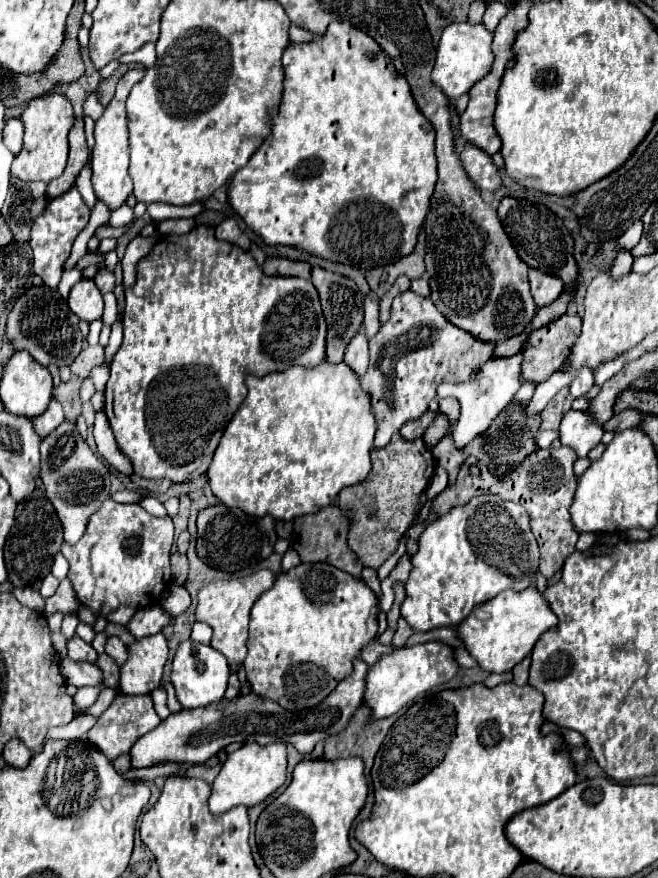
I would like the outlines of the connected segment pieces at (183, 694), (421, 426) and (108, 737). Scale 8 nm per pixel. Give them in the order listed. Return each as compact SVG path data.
M187 640L187 642L181 642L175 652L171 682L177 690L177 700L181 702L183 708L199 708L199 706L209 706L223 700L229 674L231 674L229 664L221 656L221 652L217 652L211 646Z
M425 412L425 416L421 416L419 420L415 420L415 422L411 422L411 424L405 424L403 426L403 430L401 430L401 436L405 438L405 440L413 440L413 438L417 438L417 436L423 436L425 434L425 430L431 426L431 422L437 418L437 412L433 414L433 412Z
M117 694L117 698L113 700L113 704L97 718L97 724L89 730L87 738L89 742L93 742L109 760L119 758L121 754L127 754L131 750L131 746L145 736L147 732L151 732L153 728L157 728L161 724L155 708L153 708L153 700L151 694L141 694L141 696L125 696L125 694Z

